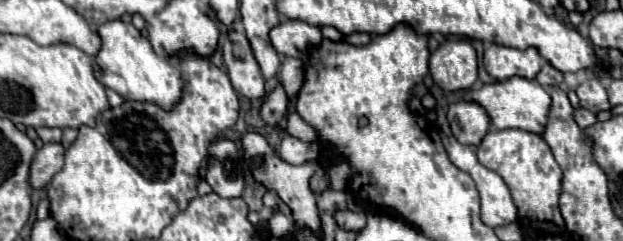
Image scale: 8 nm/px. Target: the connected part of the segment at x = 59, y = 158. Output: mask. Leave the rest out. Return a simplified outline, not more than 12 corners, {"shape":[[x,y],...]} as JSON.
{"shape":[[46,143],[32,161],[30,185],[40,189],[64,167],[62,143]]}

